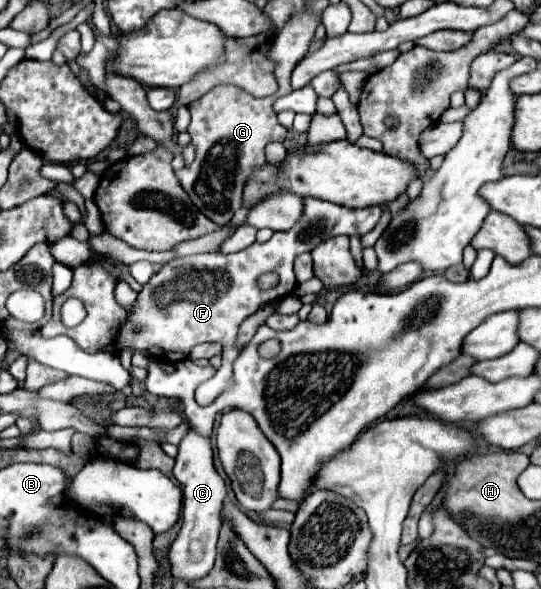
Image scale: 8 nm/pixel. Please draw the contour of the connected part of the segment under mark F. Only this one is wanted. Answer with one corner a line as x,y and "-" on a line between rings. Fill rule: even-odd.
318,198
304,200
304,214
294,224
292,230
274,232
268,242
254,242
242,252
224,256
220,252
194,254
170,260
164,264
148,284
142,286
132,308
120,306
114,298
114,276
102,266
100,260
90,260
74,270
74,280
70,288
54,298
54,316
40,330
42,336
70,336
84,352
96,350
114,350
122,352
130,348
132,352
150,352
160,362
180,362
190,356
190,350
196,344
218,342
222,344
222,363
216,374
196,390
196,402
208,406
222,390
232,384
233,363
240,352
238,348
238,328
252,316
262,304
288,296
296,288
296,278
292,272
292,262
298,254
312,252
320,242
332,236
364,236
370,232
382,214
382,206
366,208
346,208
-
262,274
278,274
276,288
262,290
258,288
258,278
-
66,298
78,298
86,306
86,318
76,328
64,328
60,322
60,304
-
174,352
174,354
166,354

